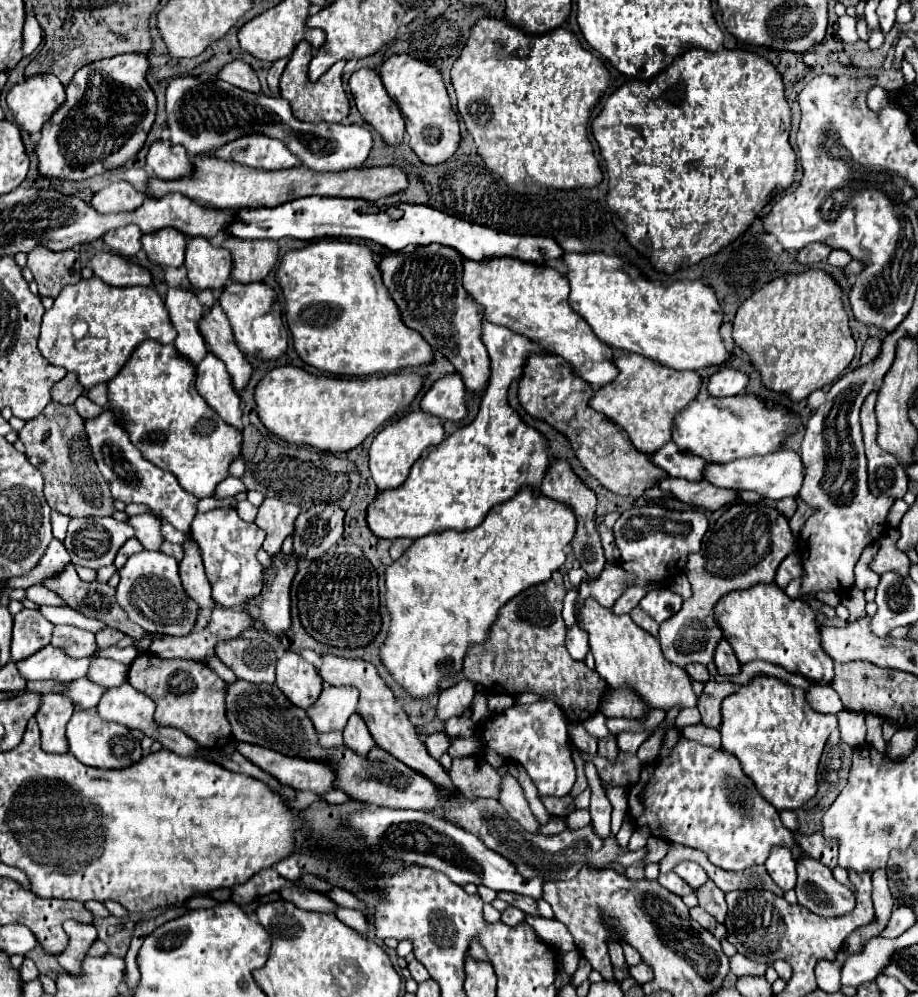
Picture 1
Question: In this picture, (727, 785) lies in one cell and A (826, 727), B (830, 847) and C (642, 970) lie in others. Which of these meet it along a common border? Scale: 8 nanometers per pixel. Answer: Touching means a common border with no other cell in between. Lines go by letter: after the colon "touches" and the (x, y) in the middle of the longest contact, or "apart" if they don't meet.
A: touches (750, 778)
B: touches (795, 842)
C: apart

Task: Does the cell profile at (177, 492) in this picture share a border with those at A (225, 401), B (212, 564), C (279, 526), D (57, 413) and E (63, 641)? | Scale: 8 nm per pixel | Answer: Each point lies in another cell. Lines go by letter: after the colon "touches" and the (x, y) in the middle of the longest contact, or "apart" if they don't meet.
A: apart
B: touches (191, 522)
C: apart
D: touches (95, 462)
E: apart

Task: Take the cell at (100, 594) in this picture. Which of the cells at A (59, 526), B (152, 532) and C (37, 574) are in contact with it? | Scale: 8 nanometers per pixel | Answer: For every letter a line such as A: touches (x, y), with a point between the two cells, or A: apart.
A: apart
B: apart
C: touches (54, 574)

